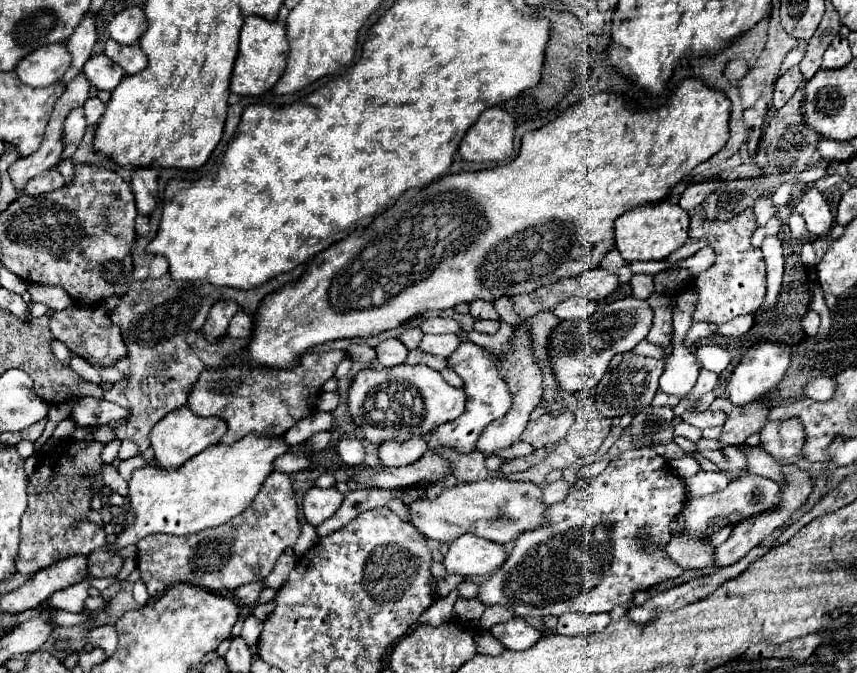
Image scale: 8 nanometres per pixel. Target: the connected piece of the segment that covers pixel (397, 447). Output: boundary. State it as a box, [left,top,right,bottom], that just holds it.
[379,437,427,467]

